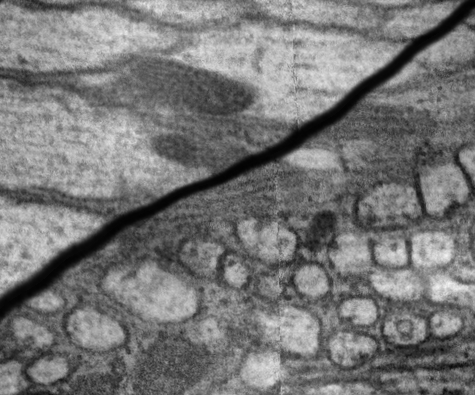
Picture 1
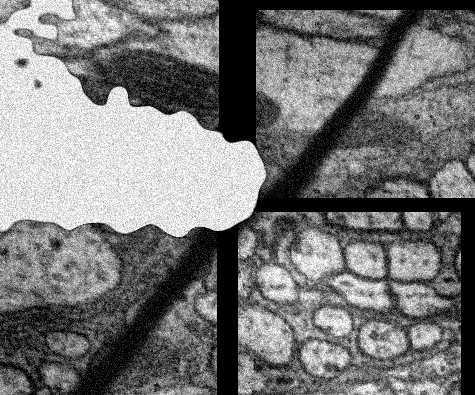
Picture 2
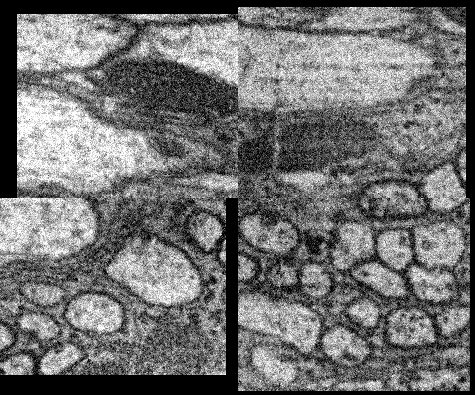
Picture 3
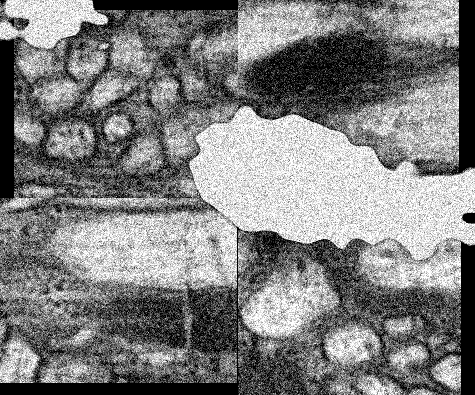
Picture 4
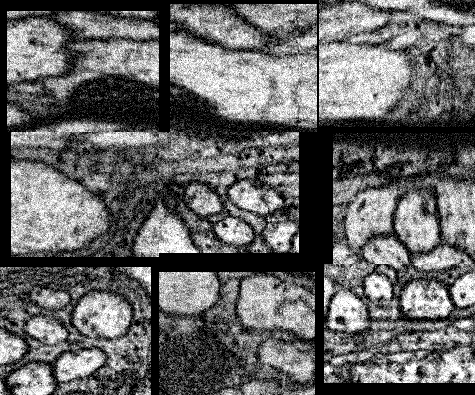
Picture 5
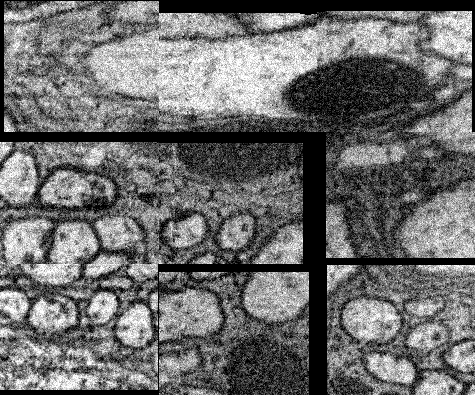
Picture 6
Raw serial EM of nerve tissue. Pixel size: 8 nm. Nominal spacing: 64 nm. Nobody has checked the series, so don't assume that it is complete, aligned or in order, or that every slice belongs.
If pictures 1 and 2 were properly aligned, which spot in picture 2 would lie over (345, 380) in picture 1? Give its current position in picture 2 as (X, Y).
(320, 392)

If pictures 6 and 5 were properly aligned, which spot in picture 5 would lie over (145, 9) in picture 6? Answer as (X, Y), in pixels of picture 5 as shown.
(335, 23)

